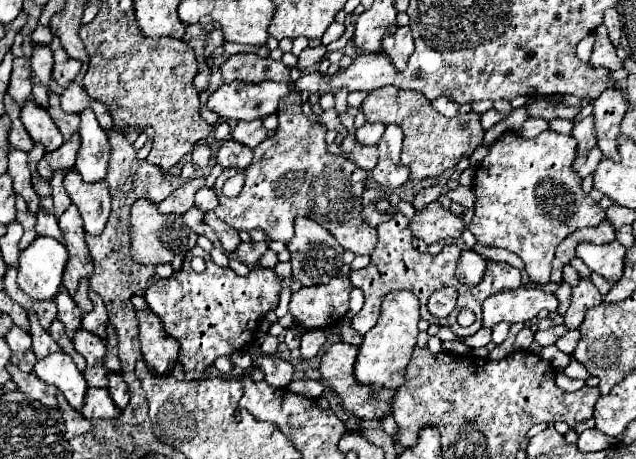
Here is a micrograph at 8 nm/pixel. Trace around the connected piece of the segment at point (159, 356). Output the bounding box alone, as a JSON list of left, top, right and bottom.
[131,296,179,374]

